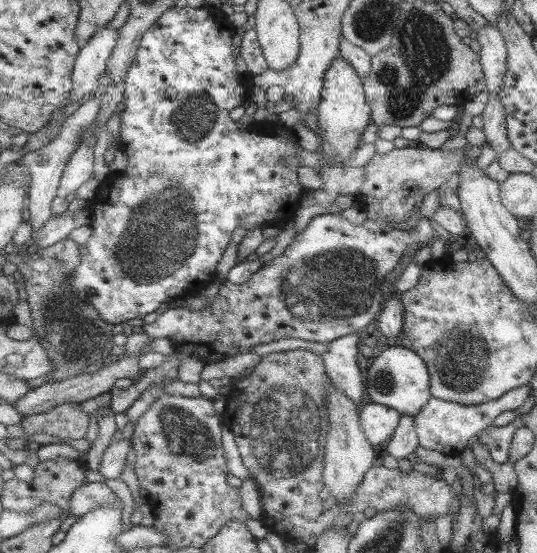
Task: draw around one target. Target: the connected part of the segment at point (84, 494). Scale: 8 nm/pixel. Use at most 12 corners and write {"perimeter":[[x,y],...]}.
{"perimeter":[[88,482],[72,493],[70,514],[122,508],[108,483]]}

